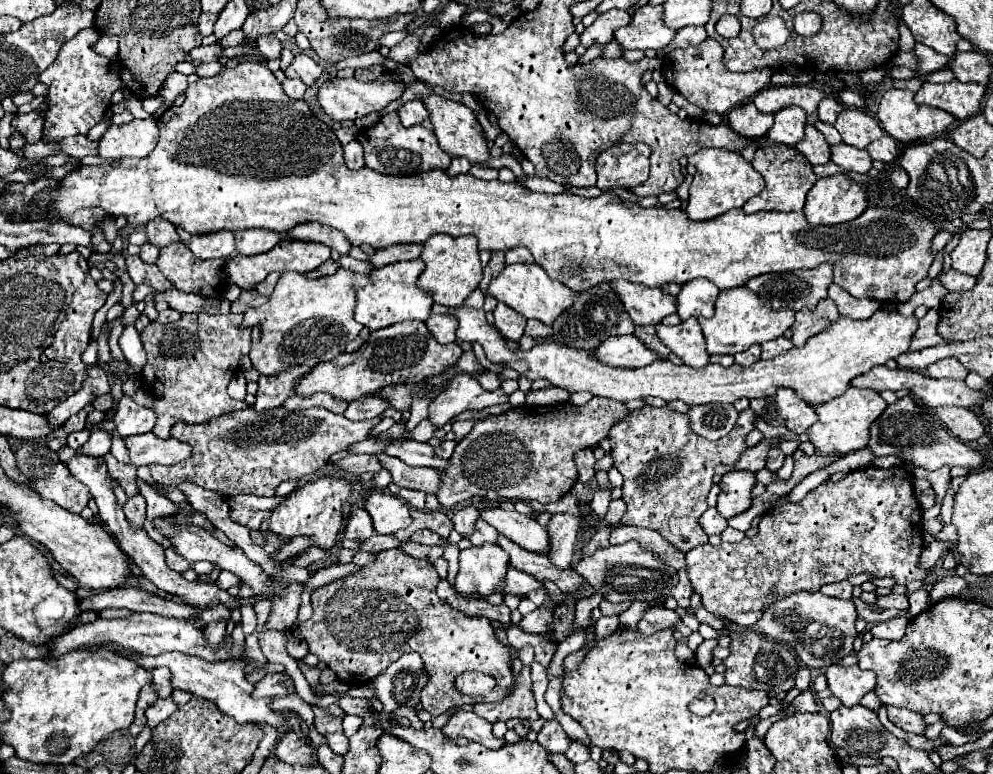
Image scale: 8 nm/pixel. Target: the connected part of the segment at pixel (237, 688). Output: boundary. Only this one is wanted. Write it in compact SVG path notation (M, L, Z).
M164 652L162 656L139 656L137 654L128 653L127 657L142 664L146 670L158 668L158 666L166 666L172 672L172 686L174 688L182 688L182 690L190 690L194 696L212 700L220 712L232 716L236 722L244 724L244 722L268 722L270 726L278 728L278 732L286 732L290 730L284 722L286 712L274 712L268 708L270 698L260 698L254 700L250 698L250 692L254 690L254 684L246 682L244 676L246 672L242 672L242 666L238 666L238 662L202 662L202 658L194 658L194 656L186 656L186 654L178 654L178 652Z

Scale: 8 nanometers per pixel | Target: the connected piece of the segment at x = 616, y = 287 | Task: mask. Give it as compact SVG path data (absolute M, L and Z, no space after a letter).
M610 282L610 288L622 300L634 324L658 324L664 316L674 314L674 296L664 294L660 288L638 286L630 282Z

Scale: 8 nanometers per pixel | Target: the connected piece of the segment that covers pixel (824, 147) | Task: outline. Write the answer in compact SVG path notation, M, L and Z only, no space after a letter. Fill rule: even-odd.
M806 124L806 136L798 142L796 150L800 154L804 154L810 164L828 164L830 162L830 146L812 124Z

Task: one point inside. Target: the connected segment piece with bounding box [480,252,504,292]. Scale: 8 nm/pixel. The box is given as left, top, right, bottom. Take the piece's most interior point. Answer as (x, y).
(496, 263)

